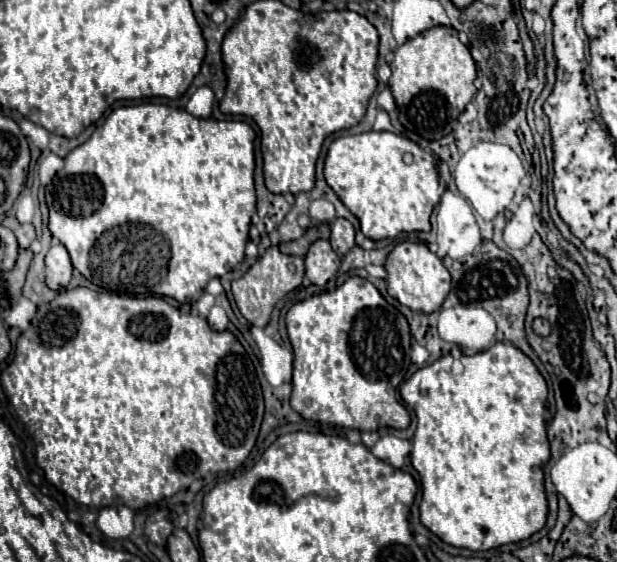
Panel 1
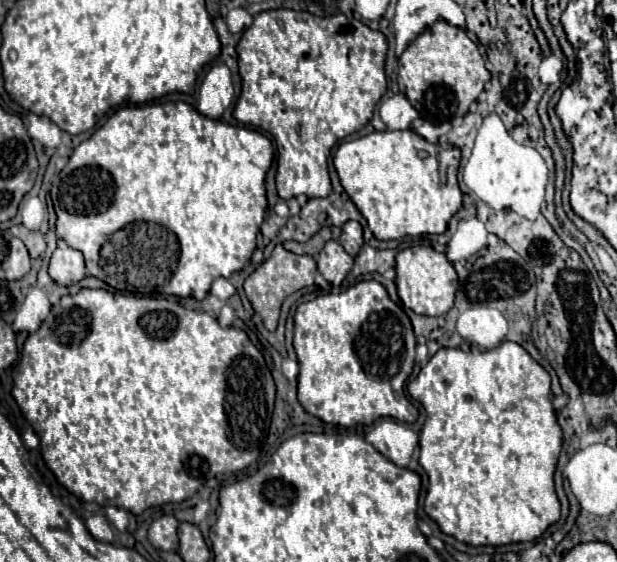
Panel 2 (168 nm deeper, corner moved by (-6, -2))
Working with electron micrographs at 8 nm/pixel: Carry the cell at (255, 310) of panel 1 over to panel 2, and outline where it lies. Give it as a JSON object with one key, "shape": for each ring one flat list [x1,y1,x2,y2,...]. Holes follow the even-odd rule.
{"shape":[[277,244,273,254,245,280,245,284,243,284,245,294,247,294,253,310,263,318,263,324,269,332,273,332,277,328,279,310,281,310,283,300,289,294,293,294,305,286,311,286,315,280,315,274,317,274,317,266,311,256,299,256,299,254,287,252,281,244]]}

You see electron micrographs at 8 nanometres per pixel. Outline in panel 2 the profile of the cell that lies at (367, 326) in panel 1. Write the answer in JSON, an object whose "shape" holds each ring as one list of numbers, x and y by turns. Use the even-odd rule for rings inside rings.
{"shape":[[363,280,357,282,355,286,351,286,347,292,341,294,325,294,325,296,317,296,311,302,299,304,297,312,295,312,295,338,293,338,293,346,299,358,299,402,305,408,305,412,313,414,315,418,329,422,329,424,339,424,339,426,355,426,355,424,365,424,371,426,373,422,381,420,381,418,393,418,405,424,411,424,417,420,417,408,409,402,409,398,405,396,405,382,413,370,415,364,415,336,413,336,413,326,411,320,407,318,407,314,403,312,401,306,397,306,389,296,387,290,375,282,375,280]]}

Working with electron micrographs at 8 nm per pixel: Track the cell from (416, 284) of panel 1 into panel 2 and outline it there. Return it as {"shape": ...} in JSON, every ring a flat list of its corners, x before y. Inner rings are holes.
{"shape":[[417,245,405,248,397,254,397,264,395,264,395,284,397,284,397,294,401,302,411,308,415,314,423,316,441,316,451,310,453,298,457,292,457,272,451,266,451,262,445,258,445,254,435,252,431,245]]}

